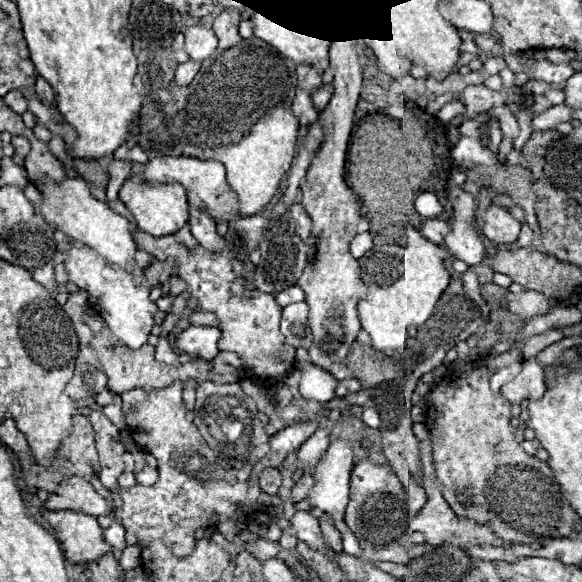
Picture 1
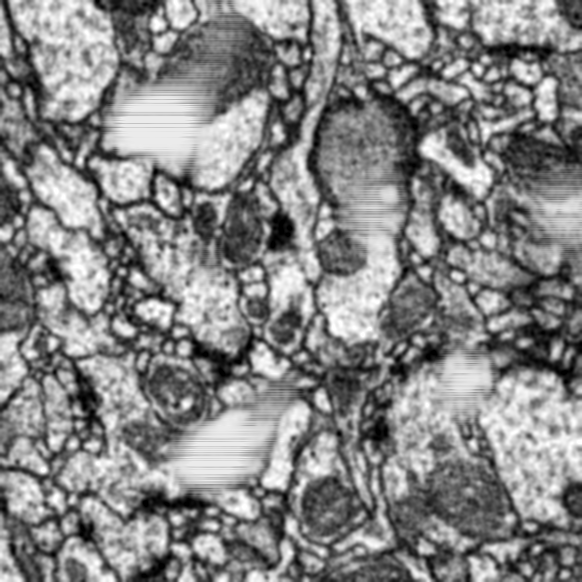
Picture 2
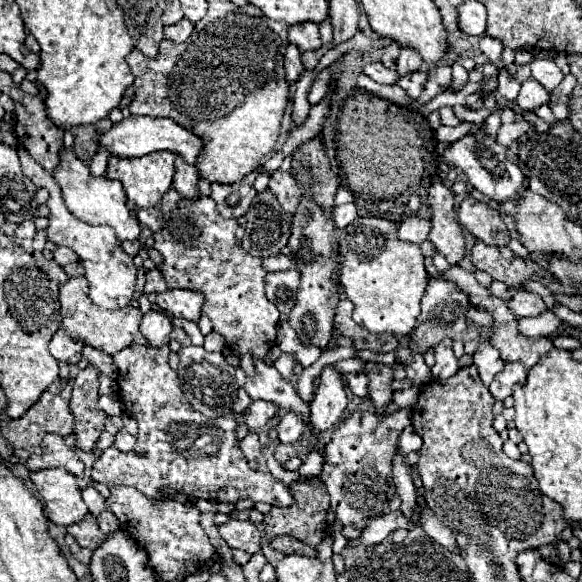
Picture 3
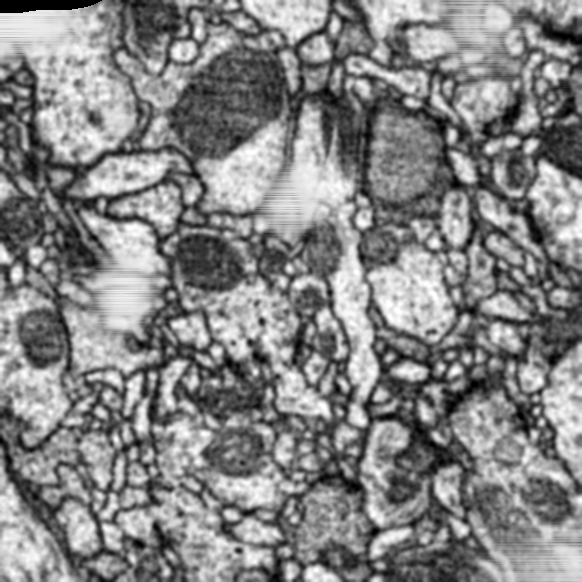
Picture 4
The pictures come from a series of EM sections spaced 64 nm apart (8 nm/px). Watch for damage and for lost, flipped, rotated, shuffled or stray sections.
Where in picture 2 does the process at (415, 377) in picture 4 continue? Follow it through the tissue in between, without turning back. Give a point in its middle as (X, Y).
(306, 383)

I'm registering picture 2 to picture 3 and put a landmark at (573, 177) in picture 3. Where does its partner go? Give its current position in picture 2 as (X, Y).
(549, 176)

